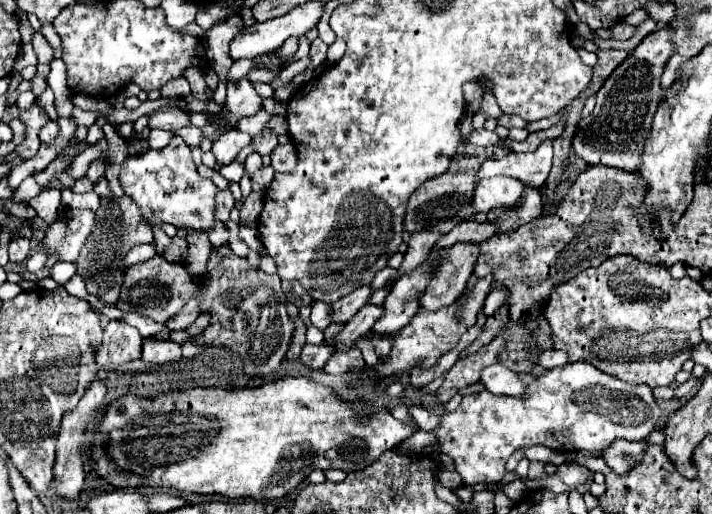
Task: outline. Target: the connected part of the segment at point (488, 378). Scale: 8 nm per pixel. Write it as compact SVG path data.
M503 365L487 367L481 375L481 381L485 383L487 391L491 391L495 395L509 395L509 397L527 395L527 385L521 381L521 377Z

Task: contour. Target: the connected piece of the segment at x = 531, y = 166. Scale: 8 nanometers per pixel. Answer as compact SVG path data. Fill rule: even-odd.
M545 139L531 153L511 153L503 159L487 159L479 169L479 179L507 175L521 179L525 185L541 187L553 167L553 143L555 139Z

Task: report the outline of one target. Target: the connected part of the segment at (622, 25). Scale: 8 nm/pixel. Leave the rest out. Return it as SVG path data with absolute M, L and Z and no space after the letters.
M619 21L613 29L613 39L631 39L633 35L635 35L635 31L637 31L637 27L635 25L627 25L625 21Z

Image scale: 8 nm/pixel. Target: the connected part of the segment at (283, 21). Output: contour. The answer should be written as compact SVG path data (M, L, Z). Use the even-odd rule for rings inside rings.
M311 1L297 5L293 11L285 13L283 17L275 17L263 23L255 23L249 29L241 29L241 33L231 41L229 55L233 61L237 61L273 51L281 47L287 37L291 35L301 37L307 31L315 29L323 11L325 11L325 3Z

